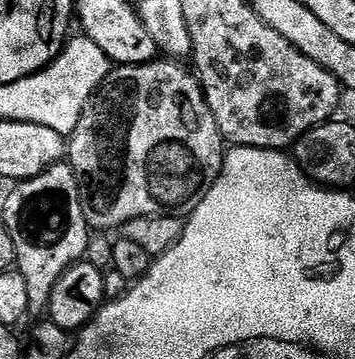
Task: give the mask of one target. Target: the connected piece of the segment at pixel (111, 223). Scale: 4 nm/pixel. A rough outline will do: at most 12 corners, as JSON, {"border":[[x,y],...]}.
{"border":[[179,60],[116,65],[67,138],[93,230],[192,213],[226,142]]}

